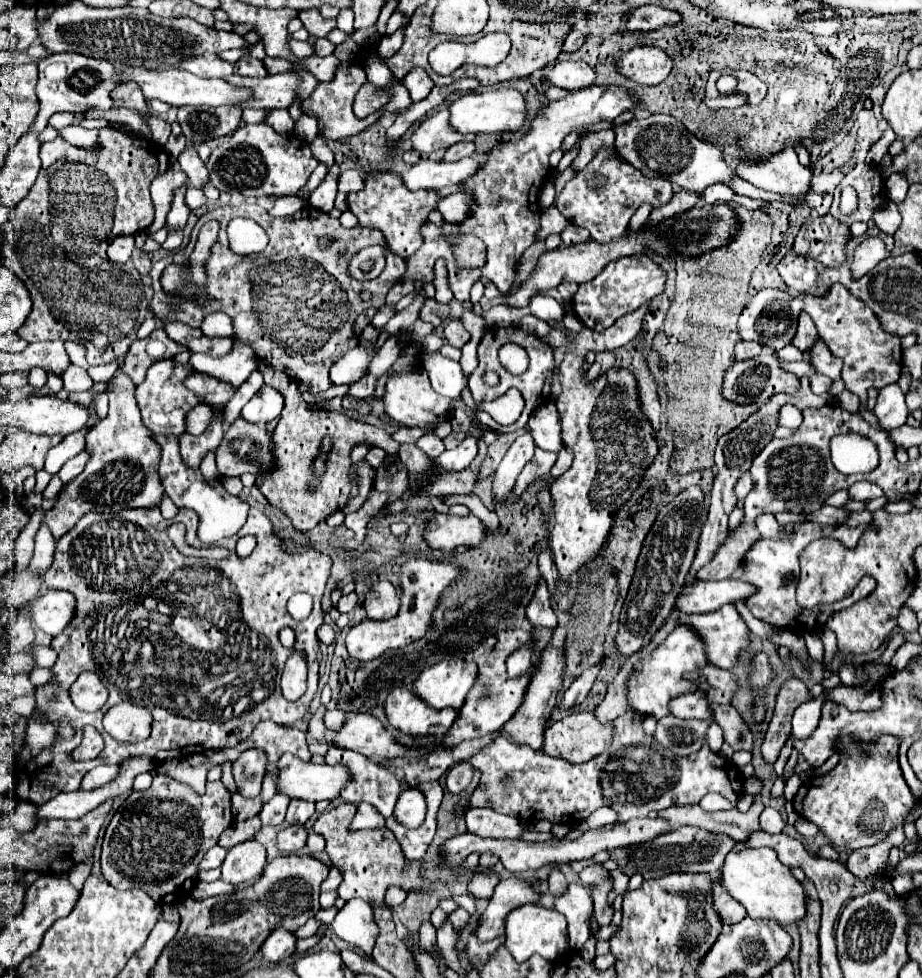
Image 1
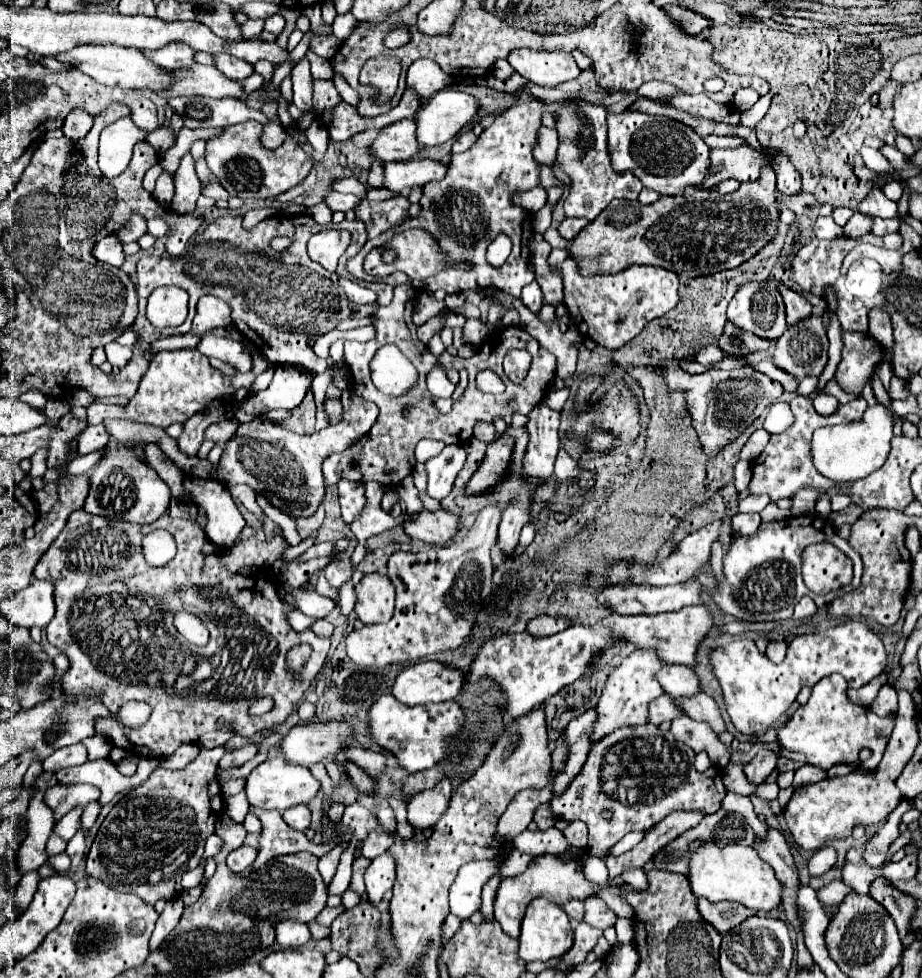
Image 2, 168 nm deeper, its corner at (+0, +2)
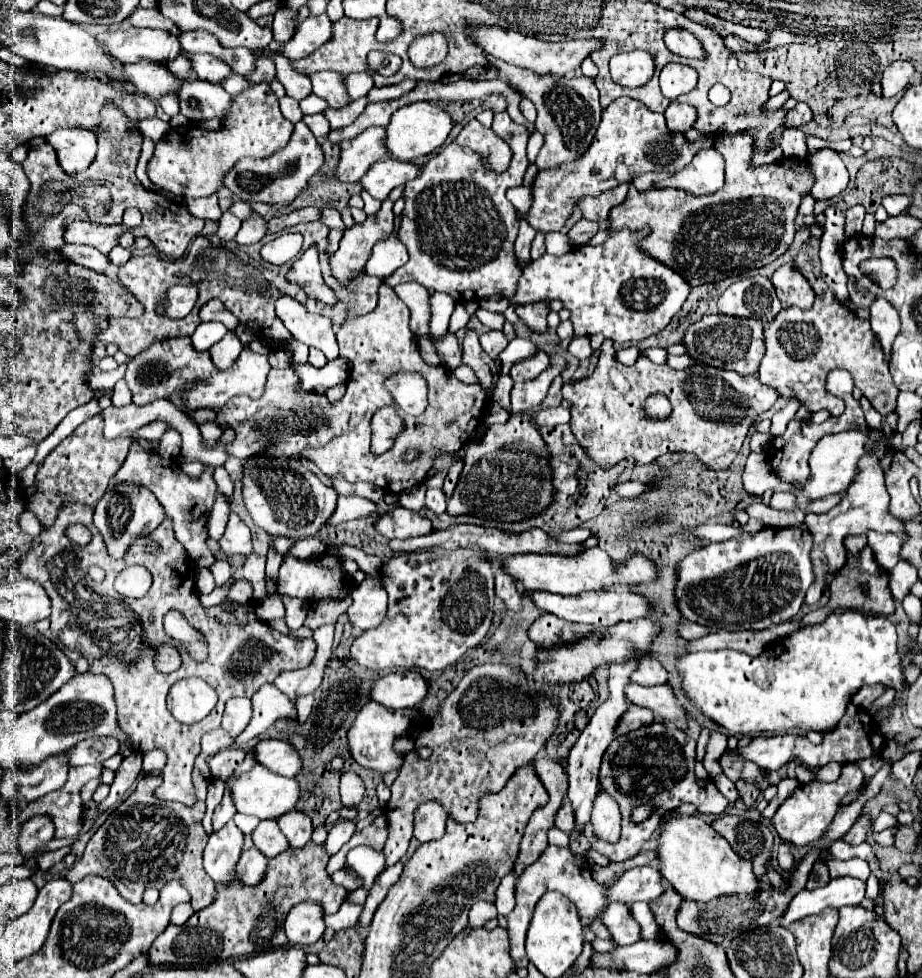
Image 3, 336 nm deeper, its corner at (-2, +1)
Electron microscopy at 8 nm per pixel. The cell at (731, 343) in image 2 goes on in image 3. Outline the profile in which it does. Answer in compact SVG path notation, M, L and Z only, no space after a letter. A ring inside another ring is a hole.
M723 314L705 316L687 328L683 344L687 346L687 354L701 364L735 370L739 374L753 374L759 368L759 360L763 358L763 324L759 320L745 320Z

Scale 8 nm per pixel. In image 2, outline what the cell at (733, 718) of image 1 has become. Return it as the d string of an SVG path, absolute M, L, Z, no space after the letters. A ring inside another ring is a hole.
M695 693L691 697L681 697L681 699L675 699L675 703L687 717L709 723L715 733L725 731L725 721L719 713L719 707L707 693Z

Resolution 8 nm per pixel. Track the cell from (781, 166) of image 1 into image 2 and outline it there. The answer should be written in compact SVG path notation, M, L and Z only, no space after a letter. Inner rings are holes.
M749 143L739 149L711 149L709 151L709 175L699 183L699 189L713 189L725 179L737 181L753 181L757 179L763 165L769 165L767 155L763 151L755 151Z

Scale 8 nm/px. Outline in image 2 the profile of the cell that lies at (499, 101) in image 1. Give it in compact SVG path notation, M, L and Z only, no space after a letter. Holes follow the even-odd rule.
M441 89L415 113L419 147L435 147L453 139L475 115L477 99L473 95Z

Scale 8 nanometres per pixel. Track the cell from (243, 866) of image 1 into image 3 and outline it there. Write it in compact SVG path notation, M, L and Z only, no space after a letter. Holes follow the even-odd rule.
M245 850L239 858L239 864L235 866L235 870L239 872L239 880L243 884L259 884L259 880L263 878L267 868L267 858L257 850Z

